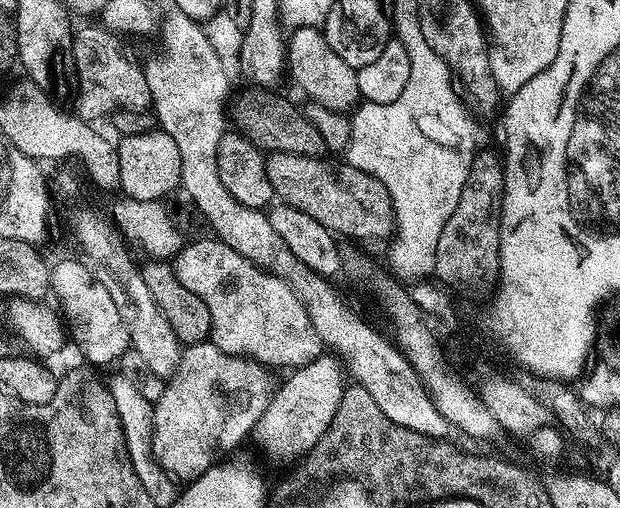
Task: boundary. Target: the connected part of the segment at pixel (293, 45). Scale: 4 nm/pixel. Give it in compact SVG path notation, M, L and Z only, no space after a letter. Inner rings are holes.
M297 26L290 31L287 43L287 65L289 78L292 78L307 93L310 101L325 108L350 111L360 101L358 76L356 71L333 48L329 48L326 33L313 26Z

